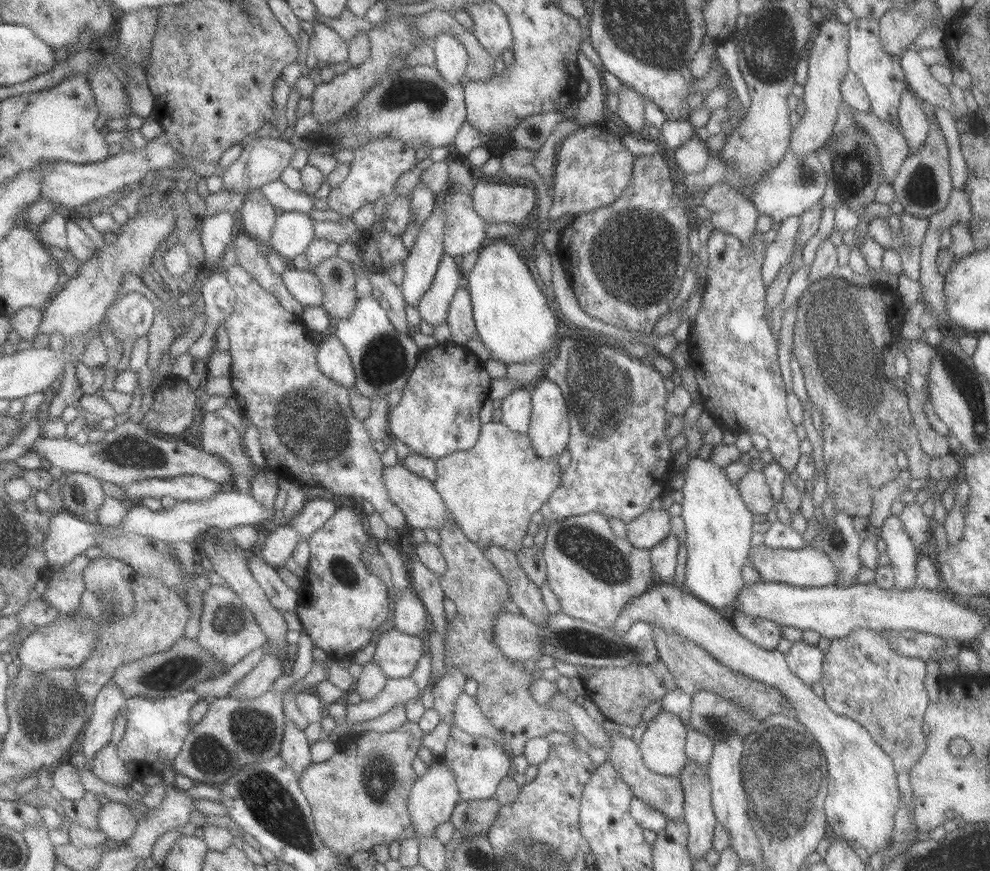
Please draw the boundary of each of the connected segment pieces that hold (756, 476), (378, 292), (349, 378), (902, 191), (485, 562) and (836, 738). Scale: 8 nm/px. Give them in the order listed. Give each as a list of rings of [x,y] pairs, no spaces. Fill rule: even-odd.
[[[748,469],[736,482],[743,504],[752,514],[766,514],[773,510],[769,487],[765,484],[762,472]]]
[[[387,271],[371,272],[368,277],[374,290],[372,294],[386,308],[393,327],[402,335],[411,334],[412,330],[409,329],[407,316],[405,316],[407,301],[400,286],[394,283]]]
[[[324,337],[318,352],[318,365],[331,380],[353,391],[358,378],[350,353],[342,341],[336,337]]]
[[[937,121],[928,123],[928,131],[923,144],[914,153],[905,157],[898,170],[890,185],[894,191],[894,201],[903,208],[904,213],[917,219],[927,220],[931,214],[938,213],[939,210],[945,208],[952,187],[947,147]]]
[[[444,526],[439,530],[442,541],[439,548],[442,550],[448,564],[448,570],[440,579],[440,583],[446,598],[451,599],[458,608],[458,615],[448,621],[446,628],[447,636],[445,638],[445,675],[451,672],[451,668],[461,670],[467,678],[474,680],[478,684],[478,692],[475,695],[482,712],[489,718],[489,721],[495,725],[497,731],[501,731],[503,741],[510,748],[510,754],[514,756],[523,756],[526,751],[527,743],[536,737],[549,737],[551,733],[573,734],[576,732],[575,726],[569,714],[557,712],[551,706],[537,704],[533,694],[531,694],[531,684],[533,676],[525,668],[525,664],[515,664],[507,660],[507,656],[501,652],[495,640],[496,620],[500,614],[507,612],[505,604],[502,602],[511,602],[510,584],[502,577],[502,572],[492,563],[492,560],[486,555],[475,541],[472,541],[459,526]]]
[[[654,583],[645,594],[639,595],[622,608],[612,629],[623,634],[632,622],[637,621],[658,626],[665,632],[689,640],[727,669],[779,691],[786,698],[794,720],[815,740],[823,755],[826,764],[823,813],[828,833],[834,838],[860,845],[868,855],[885,850],[894,831],[893,815],[897,811],[900,794],[896,784],[897,773],[890,756],[873,742],[859,724],[831,712],[823,698],[815,696],[811,688],[803,685],[791,673],[781,652],[755,646],[733,628],[723,612],[712,609],[696,596],[681,591],[678,586]]]

